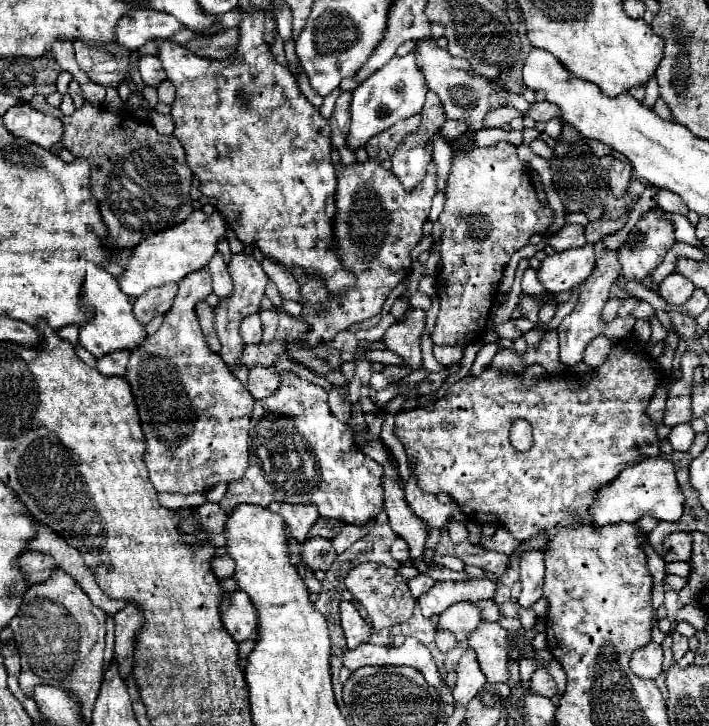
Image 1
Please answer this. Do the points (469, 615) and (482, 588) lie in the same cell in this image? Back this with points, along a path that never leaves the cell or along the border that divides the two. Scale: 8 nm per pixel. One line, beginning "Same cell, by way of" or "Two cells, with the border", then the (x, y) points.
Two cells, with the border (440, 615), (455, 603), (468, 601), (475, 604)

